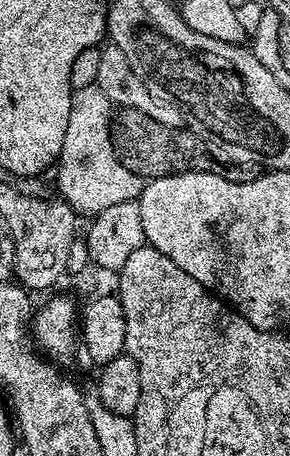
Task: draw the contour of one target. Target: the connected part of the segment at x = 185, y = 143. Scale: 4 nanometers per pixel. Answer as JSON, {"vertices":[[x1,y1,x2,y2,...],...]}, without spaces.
{"vertices":[[127,109,117,110,111,120,112,148,130,169,130,173,140,176,147,181,177,175,187,171,216,171,218,163,212,158,207,148,193,131,183,127,171,127,168,123,159,123,159,118,151,115,143,115,141,111,130,111]]}

